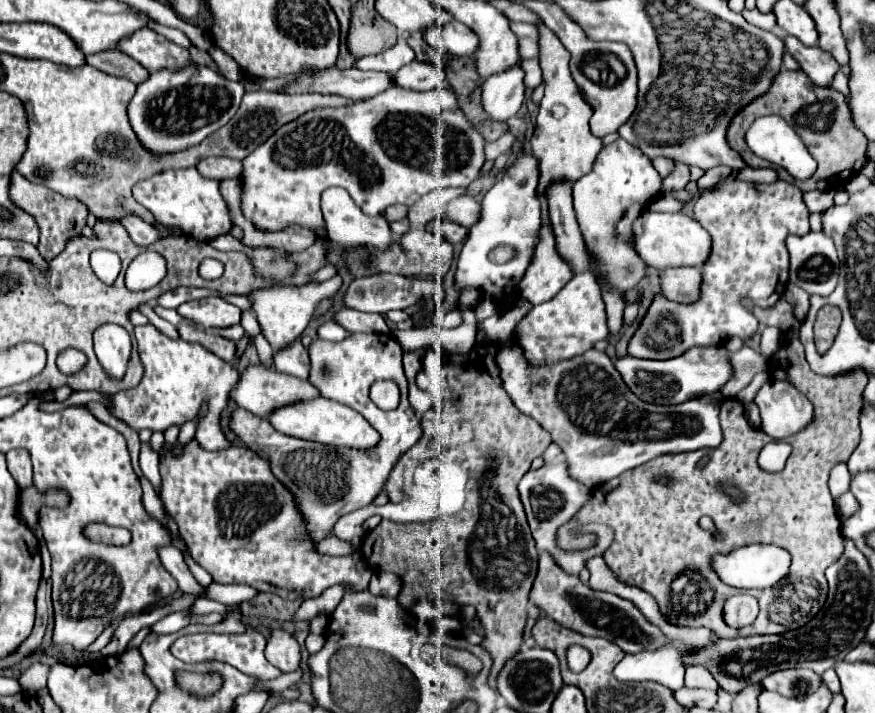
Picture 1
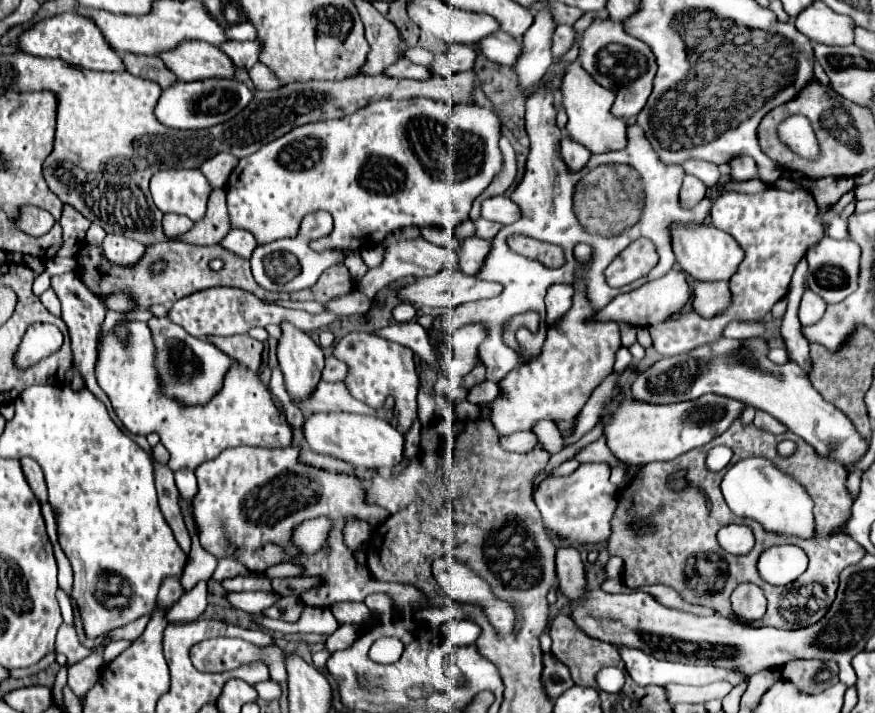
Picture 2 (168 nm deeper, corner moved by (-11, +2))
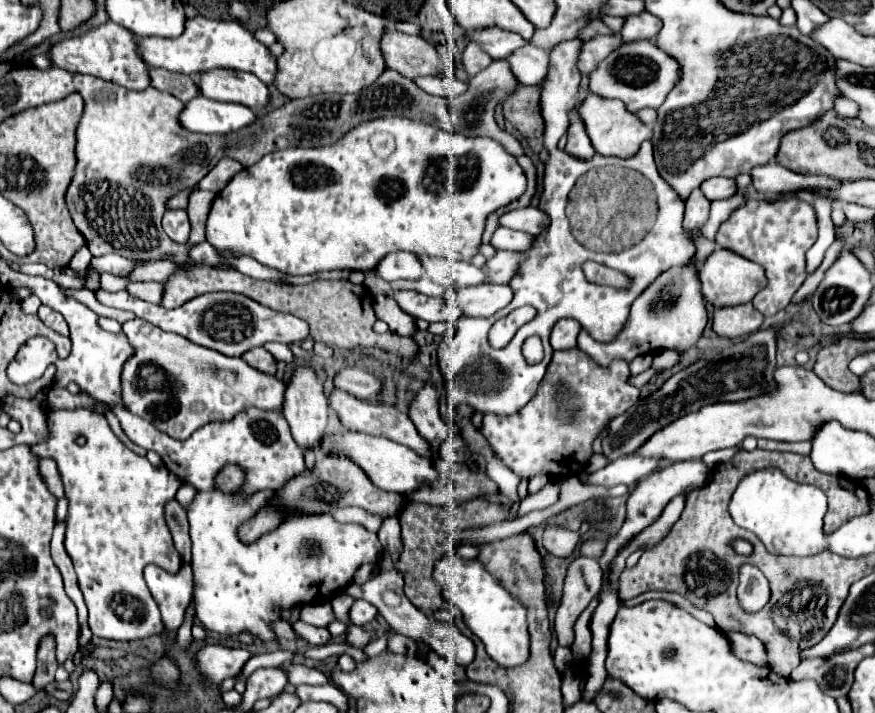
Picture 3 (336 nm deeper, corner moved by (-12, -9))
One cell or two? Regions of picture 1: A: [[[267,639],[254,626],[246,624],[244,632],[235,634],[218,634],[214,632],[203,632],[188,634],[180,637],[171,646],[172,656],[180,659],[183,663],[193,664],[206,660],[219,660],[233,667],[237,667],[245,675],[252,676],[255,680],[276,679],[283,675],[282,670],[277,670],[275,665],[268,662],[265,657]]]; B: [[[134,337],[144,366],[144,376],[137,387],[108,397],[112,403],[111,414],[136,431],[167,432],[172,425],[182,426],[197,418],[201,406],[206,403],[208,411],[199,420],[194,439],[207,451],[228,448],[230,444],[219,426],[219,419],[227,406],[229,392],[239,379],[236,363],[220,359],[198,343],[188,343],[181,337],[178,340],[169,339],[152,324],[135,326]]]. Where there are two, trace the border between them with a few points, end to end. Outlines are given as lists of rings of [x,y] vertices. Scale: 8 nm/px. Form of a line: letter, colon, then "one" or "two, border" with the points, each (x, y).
A: one
B: one

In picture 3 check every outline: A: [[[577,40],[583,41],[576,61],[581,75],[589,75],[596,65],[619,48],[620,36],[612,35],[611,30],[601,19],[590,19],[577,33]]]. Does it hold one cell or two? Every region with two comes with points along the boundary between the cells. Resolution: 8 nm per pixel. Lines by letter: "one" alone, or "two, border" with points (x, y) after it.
A: two, border (611, 34), (597, 34), (583, 41)

